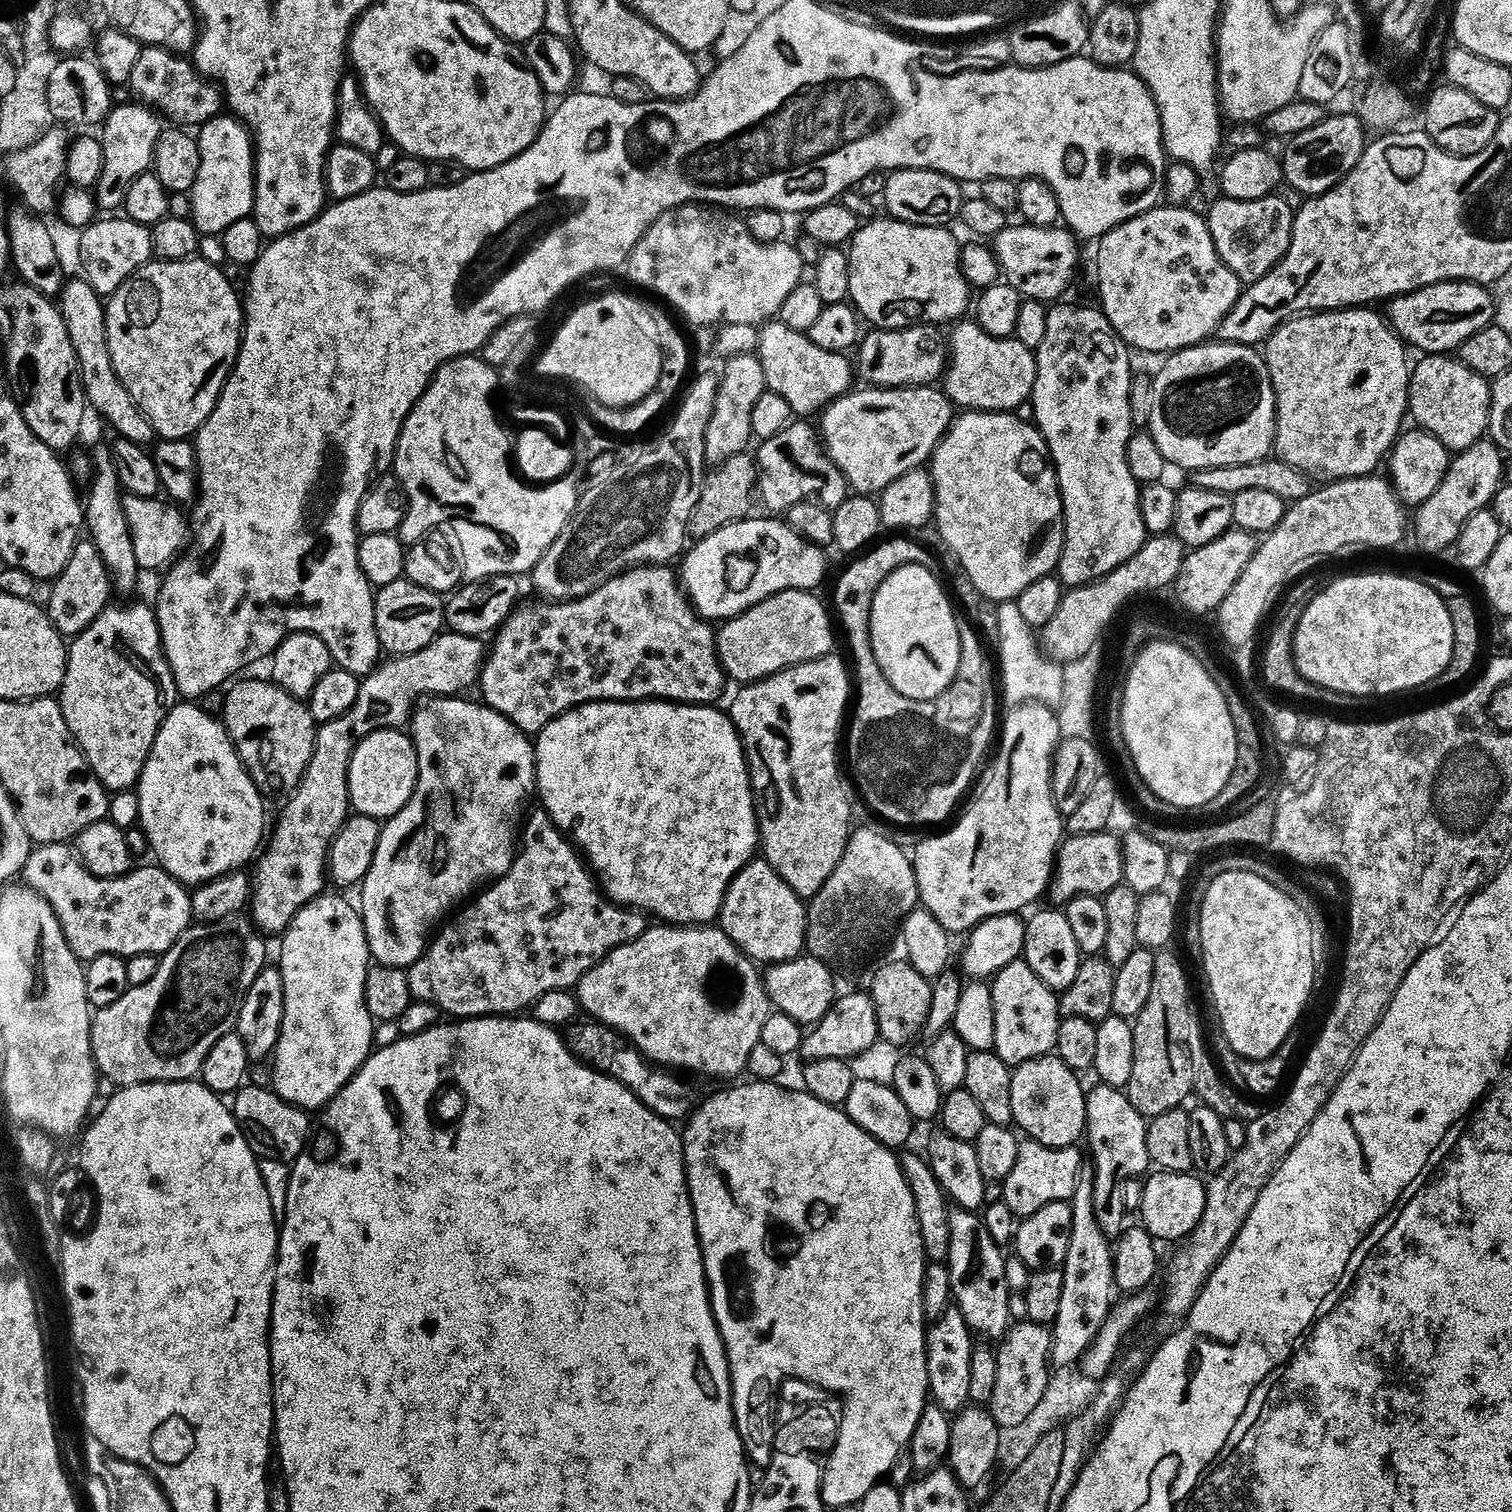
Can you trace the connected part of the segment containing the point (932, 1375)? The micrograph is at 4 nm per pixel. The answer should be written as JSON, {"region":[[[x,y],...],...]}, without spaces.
{"region":[[[949,1306],[928,1330],[926,1342],[926,1366],[928,1370],[928,1390],[931,1399],[944,1412],[955,1414],[969,1407],[972,1396],[972,1339],[974,1333],[969,1328],[962,1310]]]}

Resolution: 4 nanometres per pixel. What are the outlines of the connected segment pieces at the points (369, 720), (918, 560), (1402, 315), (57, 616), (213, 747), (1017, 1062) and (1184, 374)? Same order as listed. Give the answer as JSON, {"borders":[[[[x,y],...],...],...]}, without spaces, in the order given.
{"borders":[[[[448,630],[438,637],[434,642],[430,642],[430,646],[426,646],[426,650],[418,650],[418,654],[410,654],[409,656],[394,656],[385,659],[370,675],[363,677],[360,681],[360,689],[358,690],[358,699],[354,701],[354,706],[350,706],[350,710],[346,710],[346,714],[342,714],[342,718],[334,718],[334,722],[326,722],[319,725],[316,729],[316,745],[314,746],[314,754],[310,758],[310,766],[306,770],[306,774],[300,779],[300,785],[297,786],[295,792],[291,793],[288,805],[284,808],[284,813],[280,816],[280,821],[276,824],[276,829],[271,829],[270,839],[267,841],[266,850],[259,853],[258,859],[255,861],[254,869],[250,876],[250,919],[261,933],[269,934],[268,932],[276,932],[282,934],[290,926],[290,922],[298,914],[298,910],[302,910],[312,900],[317,900],[318,897],[325,891],[326,877],[328,875],[328,851],[332,848],[334,838],[342,830],[342,826],[348,821],[350,809],[352,808],[352,799],[350,798],[350,790],[348,789],[348,767],[352,761],[352,755],[360,741],[366,739],[370,734],[375,732],[383,732],[385,730],[404,730],[409,727],[412,719],[412,713],[416,711],[418,705],[425,698],[456,698],[467,688],[475,689],[480,678],[480,669],[484,667],[486,659],[486,644],[480,638],[463,636],[457,632]]],[[[888,540],[885,544],[879,544],[877,543],[871,550],[857,555],[853,559],[856,561],[837,578],[836,593],[832,596],[833,601],[831,600],[834,605],[835,619],[838,621],[839,627],[840,624],[844,627],[844,632],[848,635],[847,651],[851,653],[860,650],[864,662],[876,660],[876,655],[872,645],[871,631],[856,632],[856,616],[871,617],[872,603],[882,586],[882,582],[886,582],[889,572],[897,568],[904,568],[908,564],[920,564],[923,568],[932,568],[934,564],[931,554],[926,549],[919,548],[918,545],[911,544],[908,540]]],[[[1447,280],[1405,296],[1395,297],[1387,305],[1389,308],[1388,312],[1386,311],[1386,319],[1405,345],[1413,349],[1416,347],[1420,354],[1452,354],[1477,332],[1494,324],[1496,306],[1495,295],[1485,285],[1475,284],[1473,280]]],[[[88,538],[77,543],[70,562],[66,562],[66,570],[62,570],[62,574],[51,581],[50,588],[52,593],[48,596],[46,611],[52,625],[65,638],[75,638],[83,634],[102,615],[105,608],[109,607],[111,600],[108,599],[114,596],[114,585],[108,568]]],[[[180,702],[169,711],[158,730],[138,785],[139,827],[144,828],[144,836],[156,855],[155,863],[185,886],[199,886],[214,878],[247,869],[257,859],[266,840],[266,797],[246,770],[223,723],[200,706],[196,702]]],[[[1021,959],[1010,962],[991,981],[994,994],[994,1038],[995,1052],[1002,1062],[1015,1070],[1031,1060],[1041,1060],[1056,1047],[1062,1017],[1057,993],[1053,992],[1028,963]]],[[[1212,343],[1195,344],[1193,348],[1184,348],[1181,352],[1171,353],[1152,384],[1152,409],[1148,412],[1147,427],[1152,433],[1154,442],[1158,442],[1158,450],[1162,450],[1162,454],[1168,459],[1169,465],[1176,467],[1177,464],[1180,468],[1189,468],[1189,473],[1192,474],[1214,466],[1246,466],[1259,460],[1267,460],[1273,455],[1276,446],[1276,391],[1268,373],[1267,359],[1261,353],[1259,356],[1256,353],[1259,351],[1251,344]]]]}

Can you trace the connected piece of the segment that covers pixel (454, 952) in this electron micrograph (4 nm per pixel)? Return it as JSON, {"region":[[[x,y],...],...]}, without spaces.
{"region":[[[537,810],[533,816],[531,813],[530,819],[523,825],[522,843],[519,845],[516,860],[510,866],[510,870],[491,886],[485,887],[464,910],[465,912],[453,924],[445,923],[439,929],[438,935],[429,943],[424,957],[418,962],[414,962],[411,968],[407,969],[413,1001],[420,1003],[421,1000],[424,1004],[433,1004],[434,1007],[441,1008],[448,1015],[445,1017],[459,1018],[461,1020],[474,1020],[477,1016],[515,1017],[517,1014],[523,1013],[520,1012],[523,1008],[524,1011],[531,1009],[538,998],[542,994],[550,994],[550,990],[575,989],[582,977],[598,962],[605,960],[614,949],[621,948],[623,944],[629,944],[637,940],[650,927],[649,917],[645,913],[631,908],[621,908],[619,904],[615,904],[613,900],[604,895],[601,885],[598,883],[597,877],[590,871],[585,857],[577,851],[571,839],[553,824],[550,817],[548,817],[548,813],[543,810]]]}

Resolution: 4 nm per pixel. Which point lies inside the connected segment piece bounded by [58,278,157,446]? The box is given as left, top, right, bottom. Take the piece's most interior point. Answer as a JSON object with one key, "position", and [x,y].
{"position":[84,311]}

